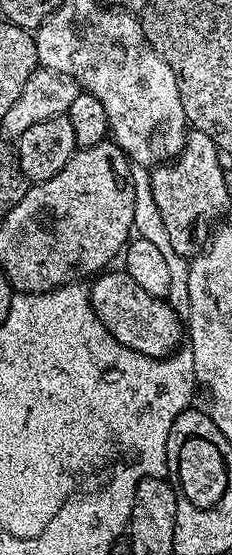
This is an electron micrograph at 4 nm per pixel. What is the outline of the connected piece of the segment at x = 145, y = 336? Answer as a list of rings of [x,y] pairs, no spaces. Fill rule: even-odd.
[[[103,271],[93,278],[89,286],[90,302],[94,314],[104,323],[104,327],[124,347],[145,357],[165,359],[179,348],[184,341],[184,321],[163,298],[148,295],[144,287],[136,284],[136,279],[124,271],[110,273]]]

